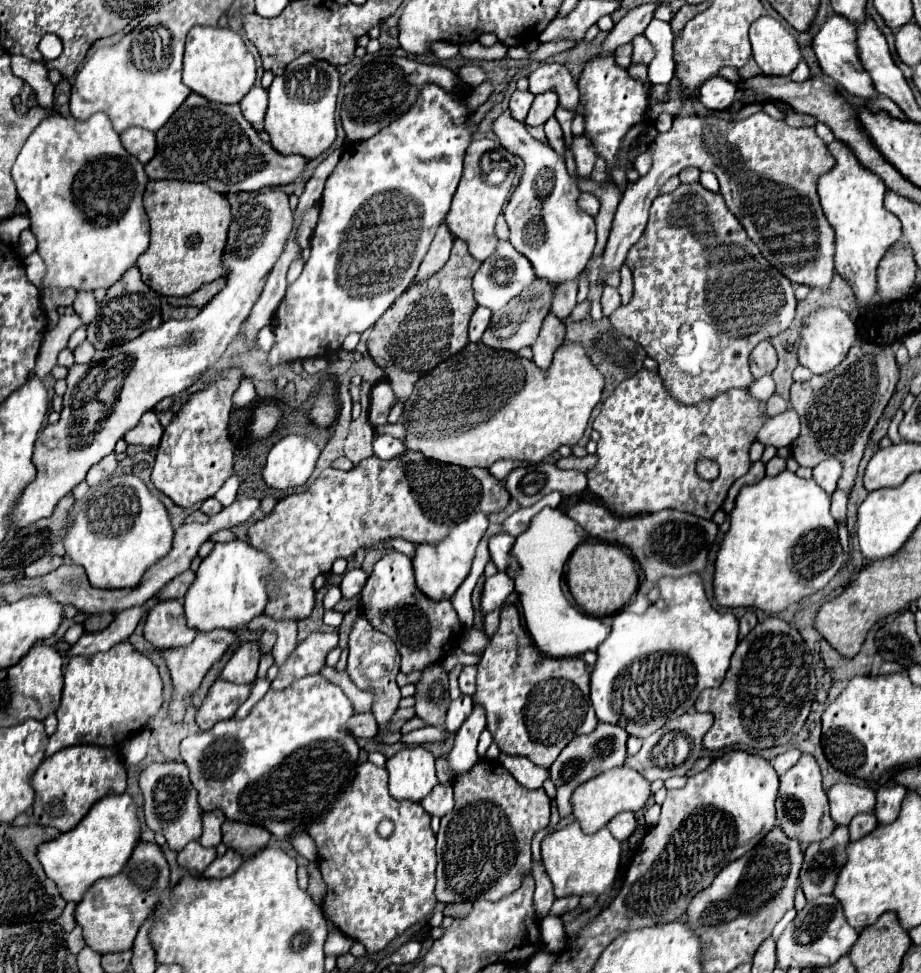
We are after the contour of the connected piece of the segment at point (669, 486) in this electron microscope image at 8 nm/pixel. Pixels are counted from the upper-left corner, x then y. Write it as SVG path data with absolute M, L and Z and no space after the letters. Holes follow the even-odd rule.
M642 368L614 388L614 392L604 400L600 414L592 424L600 438L596 450L598 462L588 472L588 488L598 494L612 512L622 516L648 512L652 514L664 508L676 508L700 518L712 518L712 514L722 506L728 488L748 472L748 452L756 442L756 432L762 428L762 424L764 412L748 388L732 388L718 394L716 398L702 400L696 406L686 406L666 390L658 370ZM702 458L710 458L720 464L718 480L706 482L698 478L696 462Z

